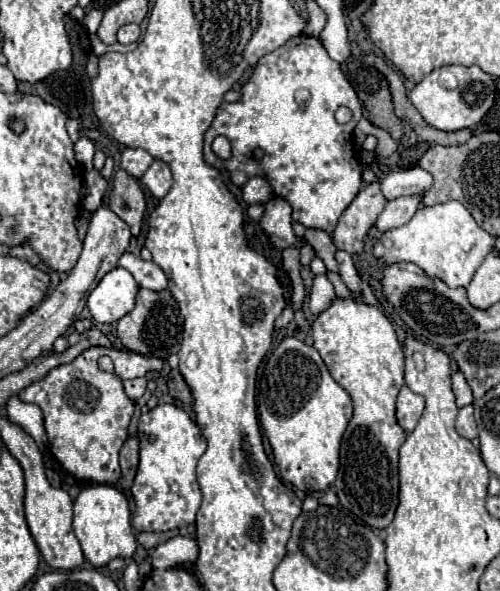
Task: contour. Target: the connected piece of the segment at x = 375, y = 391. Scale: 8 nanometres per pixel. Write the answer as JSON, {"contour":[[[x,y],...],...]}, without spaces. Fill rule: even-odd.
{"contour":[[[335,299],[333,305],[323,311],[313,327],[313,345],[323,357],[331,377],[351,395],[353,399],[353,417],[347,425],[347,431],[341,441],[341,465],[339,475],[333,483],[333,491],[337,493],[339,503],[359,521],[373,529],[385,529],[391,525],[397,505],[399,505],[399,447],[407,439],[405,429],[397,423],[395,417],[395,401],[399,395],[399,389],[405,385],[403,379],[403,367],[405,367],[405,353],[403,347],[397,341],[395,329],[389,323],[389,319],[373,305],[367,305],[361,299]]]}

